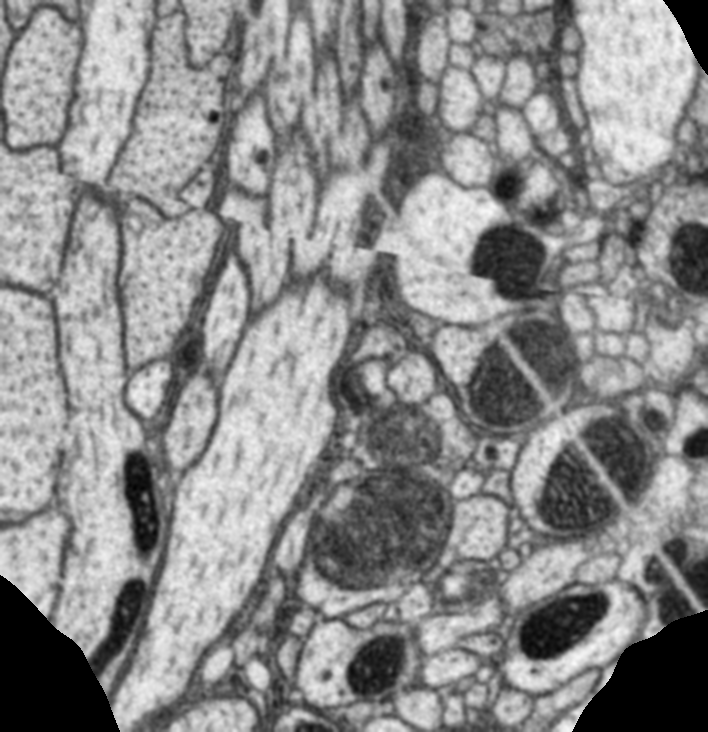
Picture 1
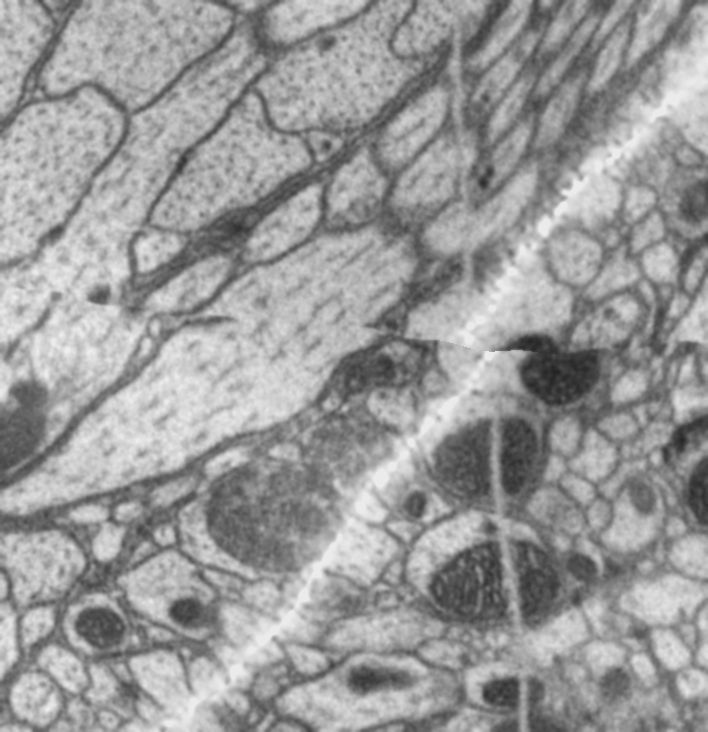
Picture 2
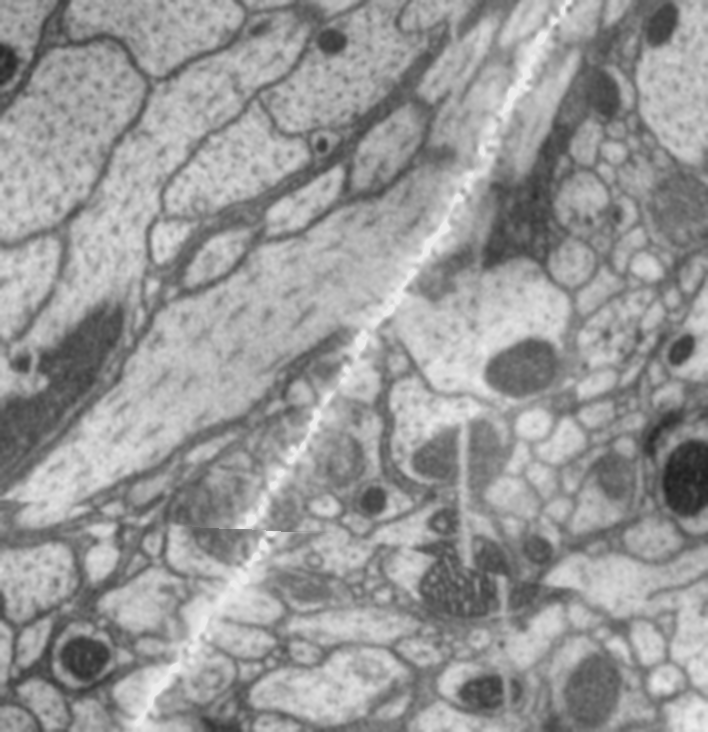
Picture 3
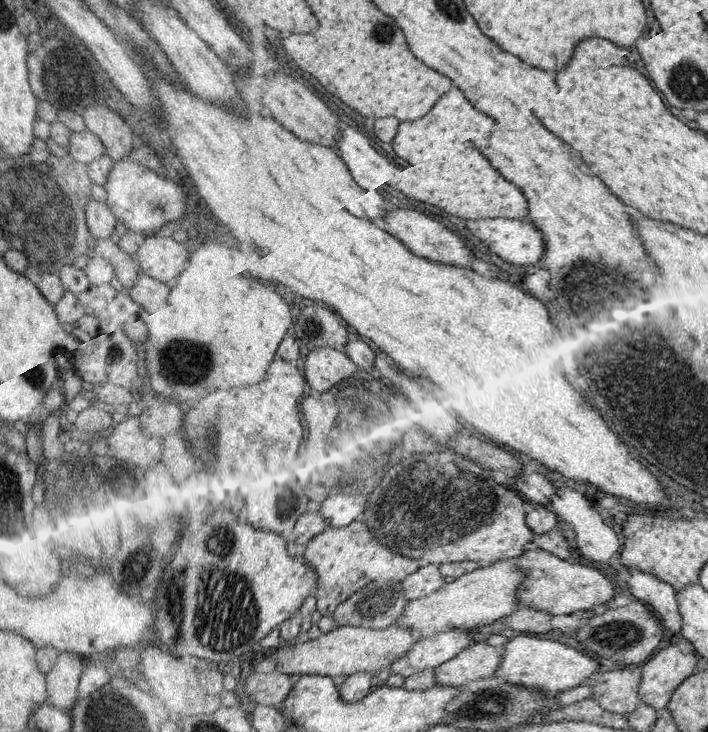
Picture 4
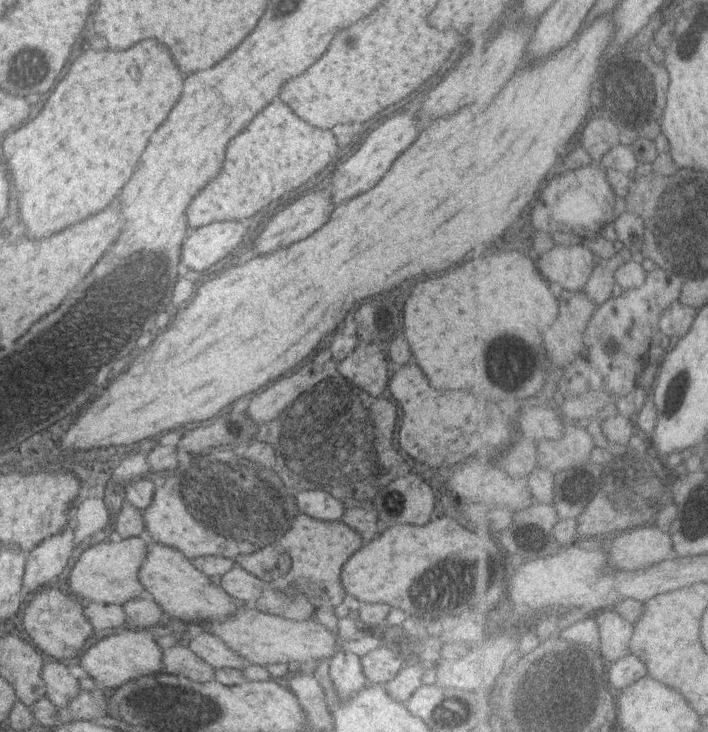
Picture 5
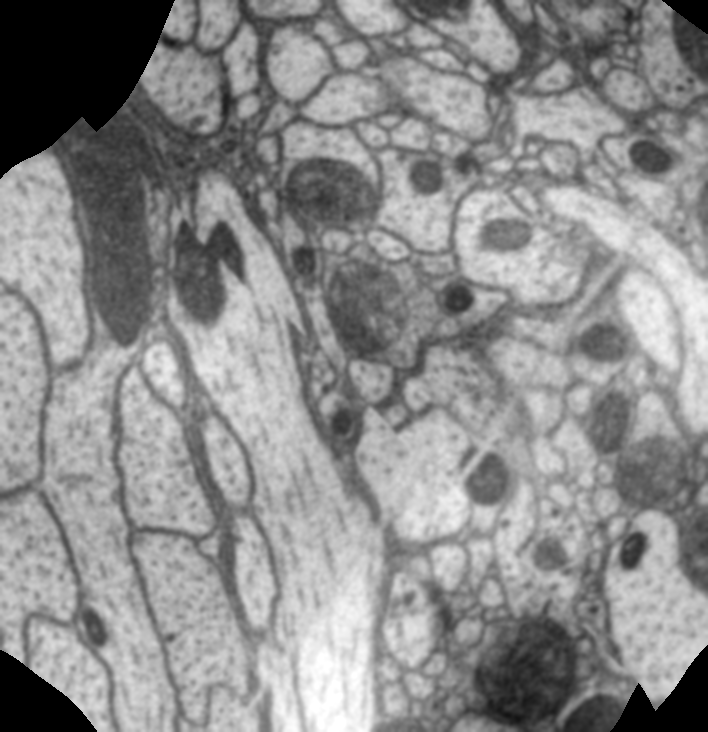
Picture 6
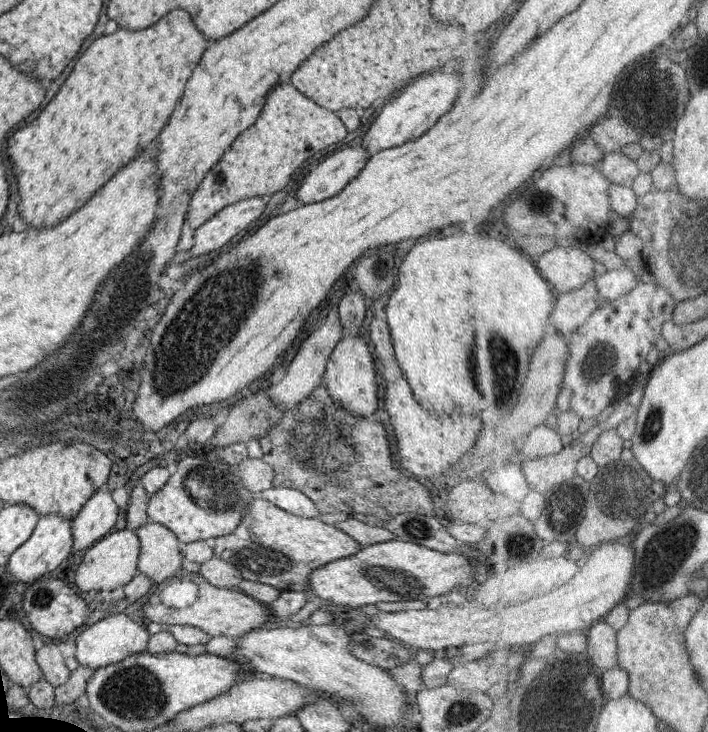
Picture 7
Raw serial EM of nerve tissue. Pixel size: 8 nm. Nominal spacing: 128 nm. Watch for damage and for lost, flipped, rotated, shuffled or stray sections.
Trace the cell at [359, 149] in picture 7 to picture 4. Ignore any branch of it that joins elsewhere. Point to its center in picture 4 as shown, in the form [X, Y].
[425, 237]

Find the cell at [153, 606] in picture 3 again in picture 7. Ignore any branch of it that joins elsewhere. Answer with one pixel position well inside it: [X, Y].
[112, 563]

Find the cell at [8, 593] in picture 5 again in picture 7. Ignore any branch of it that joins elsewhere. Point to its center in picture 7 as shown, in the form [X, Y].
[49, 546]

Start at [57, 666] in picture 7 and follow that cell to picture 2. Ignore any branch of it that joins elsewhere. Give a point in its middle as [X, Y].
[107, 692]

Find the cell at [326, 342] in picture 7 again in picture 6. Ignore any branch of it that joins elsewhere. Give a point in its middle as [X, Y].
[326, 334]

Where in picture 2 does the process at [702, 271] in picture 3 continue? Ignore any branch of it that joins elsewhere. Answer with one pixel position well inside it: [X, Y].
[700, 267]

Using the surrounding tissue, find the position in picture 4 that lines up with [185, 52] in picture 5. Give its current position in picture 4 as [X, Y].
[542, 41]

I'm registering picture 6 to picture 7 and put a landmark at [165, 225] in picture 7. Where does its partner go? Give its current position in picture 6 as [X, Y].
[116, 359]

